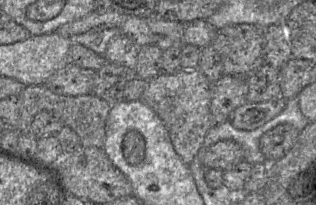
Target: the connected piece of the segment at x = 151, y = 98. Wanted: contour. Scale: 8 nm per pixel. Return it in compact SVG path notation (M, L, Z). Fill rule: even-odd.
M199 68L180 69L174 74L161 72L148 81L148 86L141 97L141 100L153 109L165 124L175 152L186 165L189 165L196 157L206 134L214 125L210 111L212 85Z

